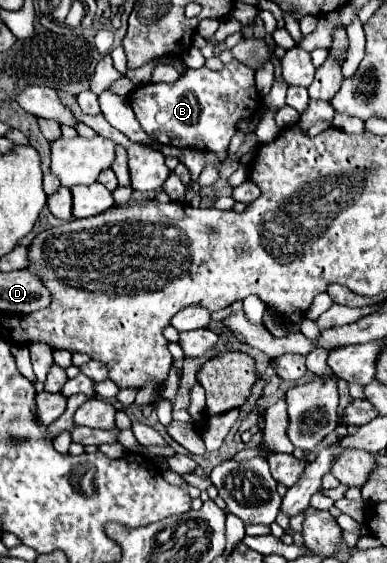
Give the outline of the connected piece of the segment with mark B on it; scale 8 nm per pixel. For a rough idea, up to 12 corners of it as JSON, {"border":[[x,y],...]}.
{"border":[[186,68],[128,96],[152,140],[228,152],[262,106],[254,70]]}

